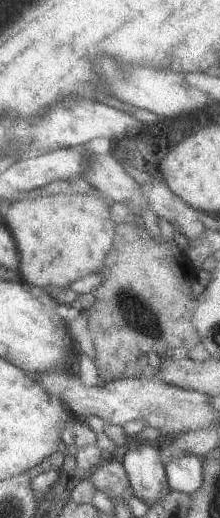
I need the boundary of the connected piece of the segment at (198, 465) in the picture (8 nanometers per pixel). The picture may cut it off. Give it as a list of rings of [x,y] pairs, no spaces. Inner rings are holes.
[[[183,453],[181,457],[165,463],[164,469],[165,483],[170,490],[189,494],[203,483],[203,462],[198,456]]]

